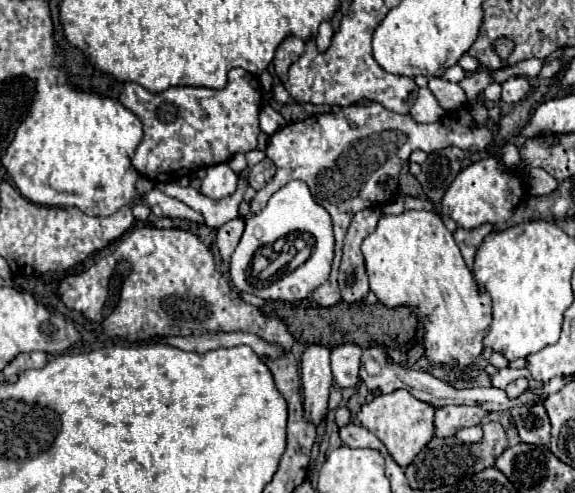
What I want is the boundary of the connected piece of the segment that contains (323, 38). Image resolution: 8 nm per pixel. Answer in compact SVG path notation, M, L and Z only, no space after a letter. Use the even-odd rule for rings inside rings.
M332 21L322 22L318 35L319 36L316 39L317 48L320 52L325 52L330 45L331 37L333 35Z

